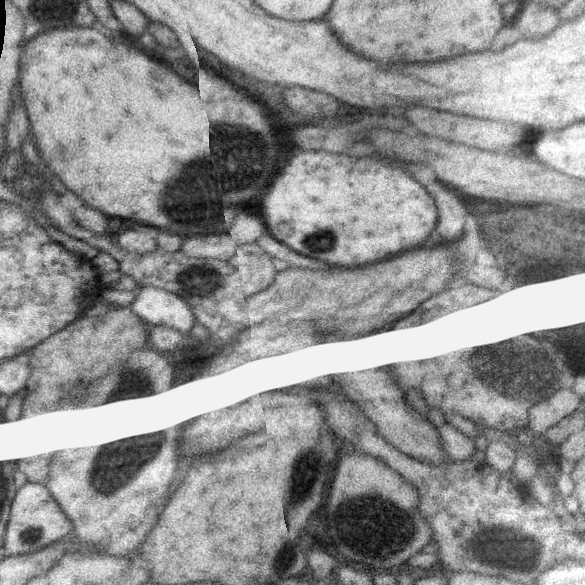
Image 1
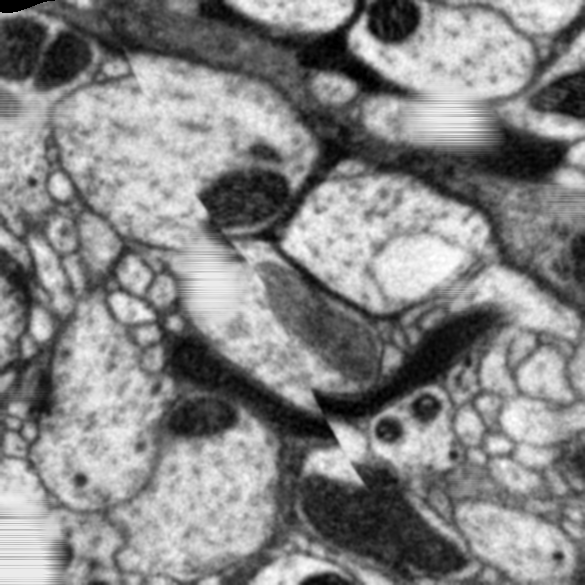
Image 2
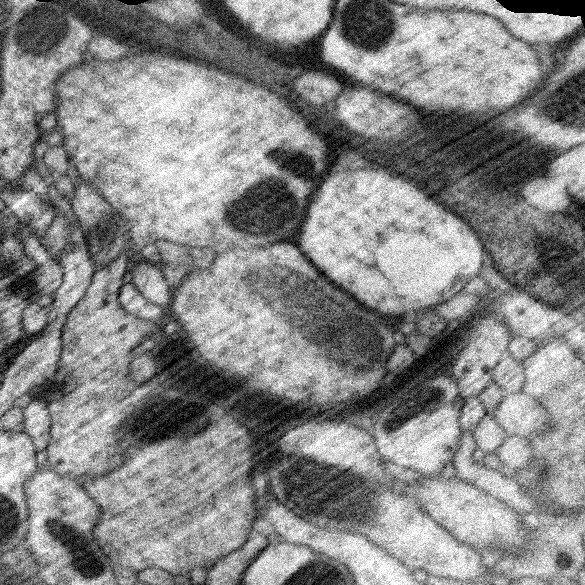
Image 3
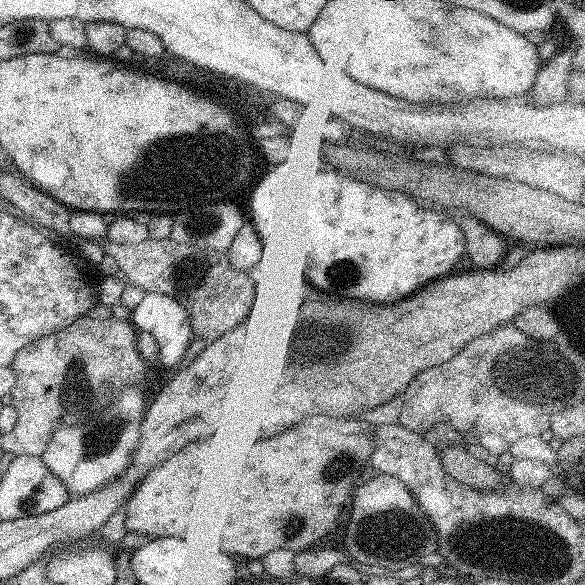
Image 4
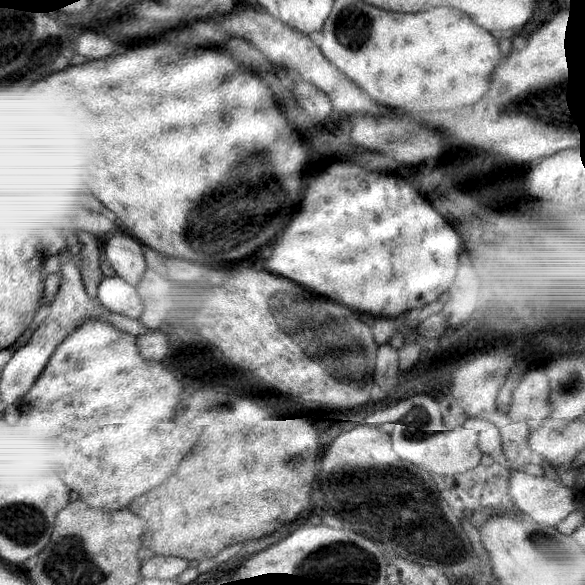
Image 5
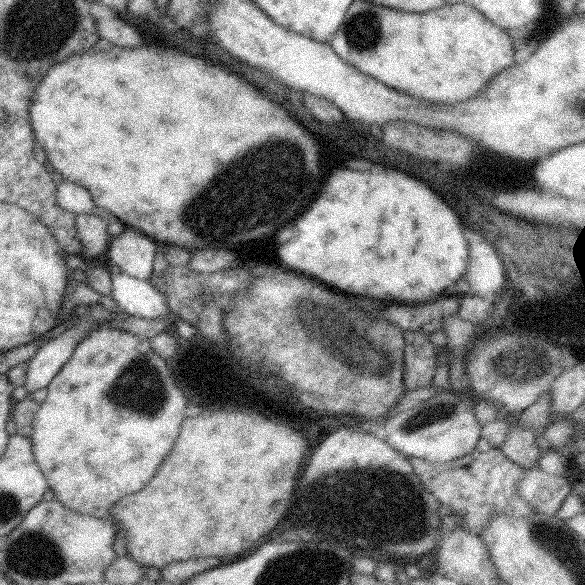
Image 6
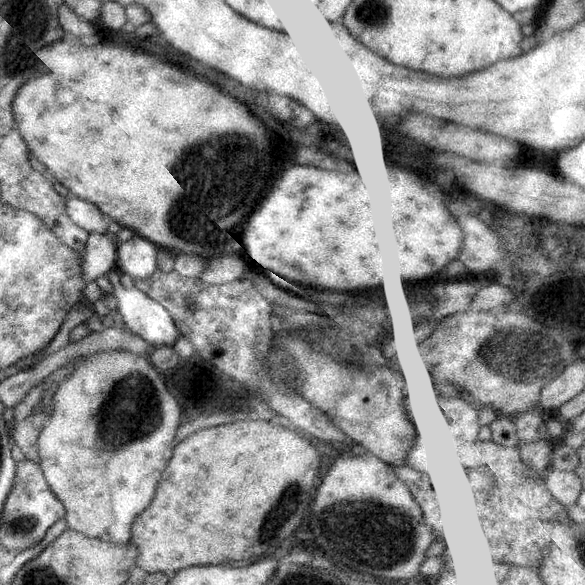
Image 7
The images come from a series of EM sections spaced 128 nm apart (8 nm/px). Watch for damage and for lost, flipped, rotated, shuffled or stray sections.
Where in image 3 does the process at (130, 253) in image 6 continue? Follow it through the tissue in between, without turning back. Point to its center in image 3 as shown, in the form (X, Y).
(147, 278)

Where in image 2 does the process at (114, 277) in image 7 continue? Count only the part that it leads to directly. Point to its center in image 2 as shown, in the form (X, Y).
(136, 312)

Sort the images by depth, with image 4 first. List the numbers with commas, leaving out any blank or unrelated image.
4, 1, 7, 6, 5, 2, 3

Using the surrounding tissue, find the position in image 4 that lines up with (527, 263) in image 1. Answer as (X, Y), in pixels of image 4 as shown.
(571, 306)

